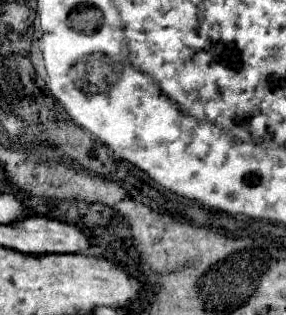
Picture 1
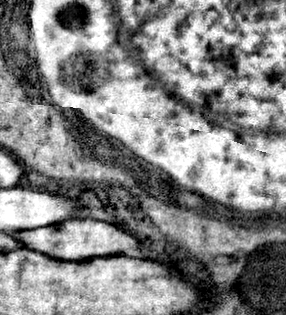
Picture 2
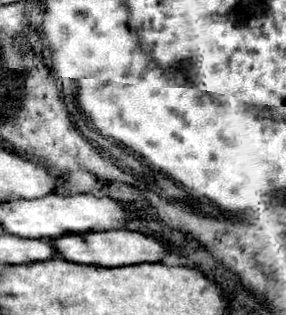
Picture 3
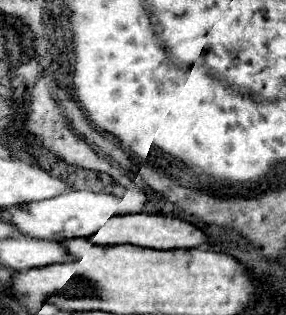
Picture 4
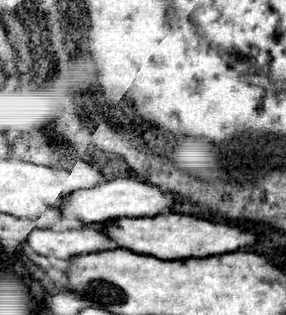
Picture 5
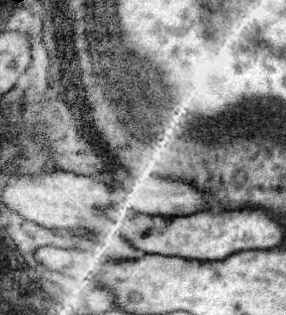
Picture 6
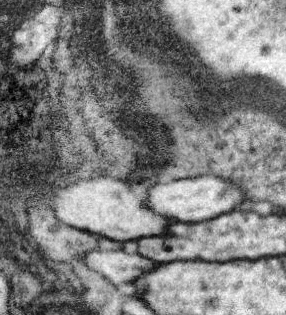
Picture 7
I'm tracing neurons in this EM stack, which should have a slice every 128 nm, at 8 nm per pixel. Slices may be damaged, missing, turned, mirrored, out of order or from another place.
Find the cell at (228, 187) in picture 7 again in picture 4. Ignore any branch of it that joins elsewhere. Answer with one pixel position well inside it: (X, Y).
(76, 215)

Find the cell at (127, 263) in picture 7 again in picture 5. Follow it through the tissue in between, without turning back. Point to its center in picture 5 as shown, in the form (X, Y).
(66, 246)

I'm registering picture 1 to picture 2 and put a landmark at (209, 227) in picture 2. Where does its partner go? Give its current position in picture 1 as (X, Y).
(199, 226)

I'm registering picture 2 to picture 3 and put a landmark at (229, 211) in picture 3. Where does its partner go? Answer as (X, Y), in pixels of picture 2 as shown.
(226, 204)

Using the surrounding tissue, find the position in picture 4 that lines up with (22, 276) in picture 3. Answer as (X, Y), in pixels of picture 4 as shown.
(5, 276)

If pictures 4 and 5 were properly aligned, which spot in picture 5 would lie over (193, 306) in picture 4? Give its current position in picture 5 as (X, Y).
(194, 308)

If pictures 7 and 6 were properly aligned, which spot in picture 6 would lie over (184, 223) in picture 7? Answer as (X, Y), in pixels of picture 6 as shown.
(188, 217)

